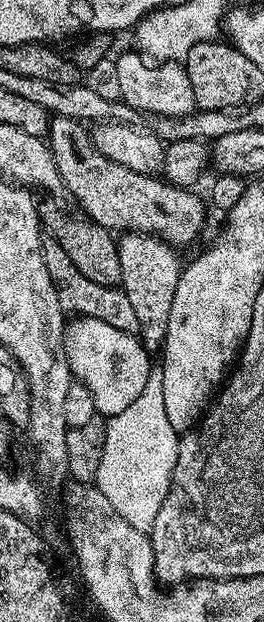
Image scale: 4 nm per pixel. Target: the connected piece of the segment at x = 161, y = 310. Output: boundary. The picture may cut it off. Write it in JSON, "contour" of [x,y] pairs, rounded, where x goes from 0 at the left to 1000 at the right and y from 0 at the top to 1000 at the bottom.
{"contour":[[[481,371],[447,383],[447,391],[458,416],[451,458],[519,505],[519,540],[561,569],[598,569],[640,532],[640,500],[655,500],[655,474],[670,474],[686,418],[652,395],[629,394],[606,381],[576,381],[568,375]]]}

